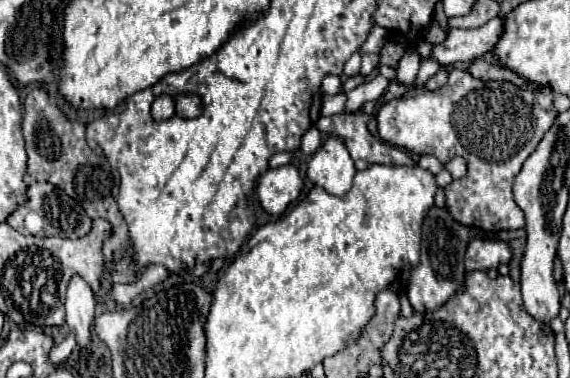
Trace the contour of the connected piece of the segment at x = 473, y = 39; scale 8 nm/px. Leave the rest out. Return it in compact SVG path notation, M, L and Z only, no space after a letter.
M496 17L480 29L450 29L448 37L432 47L430 59L444 67L454 63L470 63L474 57L482 57L484 53L492 51L496 39L500 37L502 23L504 21Z

